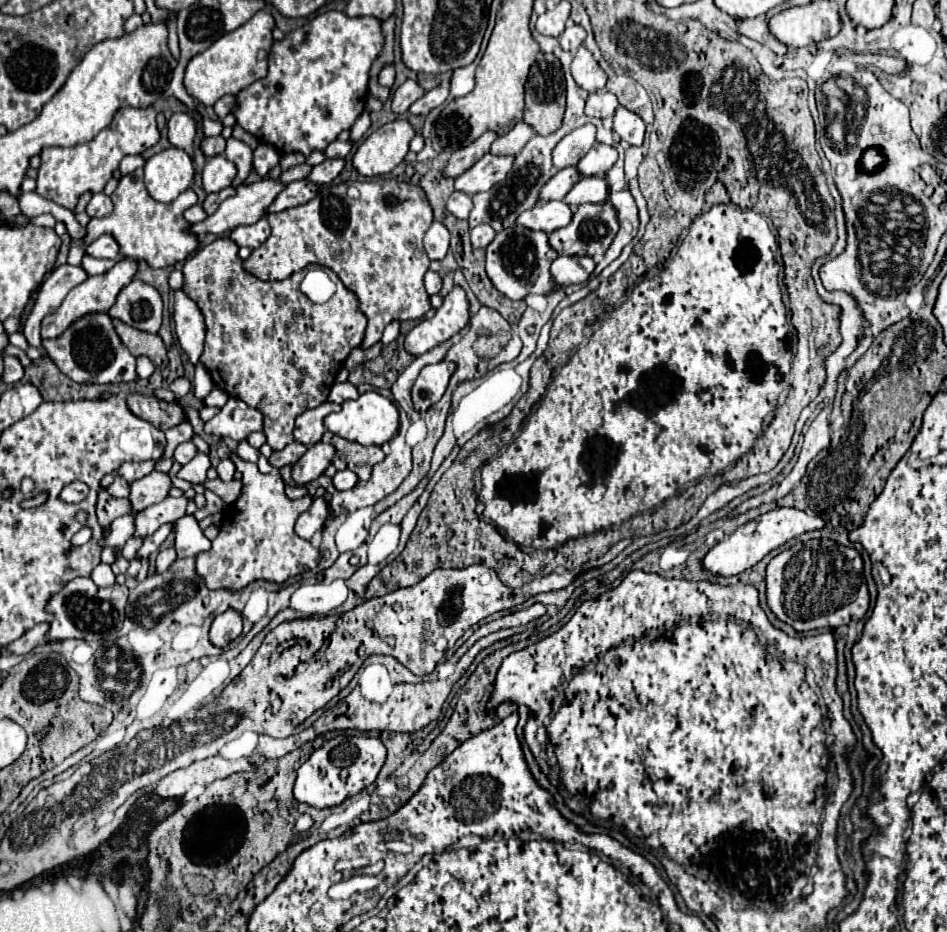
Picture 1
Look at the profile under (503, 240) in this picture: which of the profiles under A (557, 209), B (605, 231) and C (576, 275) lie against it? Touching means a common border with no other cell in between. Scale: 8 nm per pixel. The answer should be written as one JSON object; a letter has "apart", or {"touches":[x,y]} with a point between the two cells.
{"A":{"touches":[531,229]},"B":{"touches":[551,245]},"C":{"touches":[551,273]}}

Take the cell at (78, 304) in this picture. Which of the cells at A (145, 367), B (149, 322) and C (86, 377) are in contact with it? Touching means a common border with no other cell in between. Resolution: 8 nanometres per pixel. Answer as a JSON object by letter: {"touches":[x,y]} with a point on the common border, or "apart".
{"A":"apart","B":{"touches":[118,294]},"C":{"touches":[73,321]}}

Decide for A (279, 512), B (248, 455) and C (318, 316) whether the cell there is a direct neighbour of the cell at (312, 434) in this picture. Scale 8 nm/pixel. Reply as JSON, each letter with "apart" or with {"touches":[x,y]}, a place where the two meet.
{"A":"apart","B":"apart","C":{"touches":[302,413]}}

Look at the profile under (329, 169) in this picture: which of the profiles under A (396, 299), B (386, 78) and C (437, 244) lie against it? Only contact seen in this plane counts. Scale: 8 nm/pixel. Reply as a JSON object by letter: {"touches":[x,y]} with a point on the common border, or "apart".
{"A":{"touches":[328,184]},"B":"apart","C":"apart"}

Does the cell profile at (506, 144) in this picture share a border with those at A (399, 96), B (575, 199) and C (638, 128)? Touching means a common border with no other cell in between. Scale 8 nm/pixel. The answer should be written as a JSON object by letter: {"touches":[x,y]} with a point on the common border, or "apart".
{"A":"apart","B":"apart","C":"apart"}

